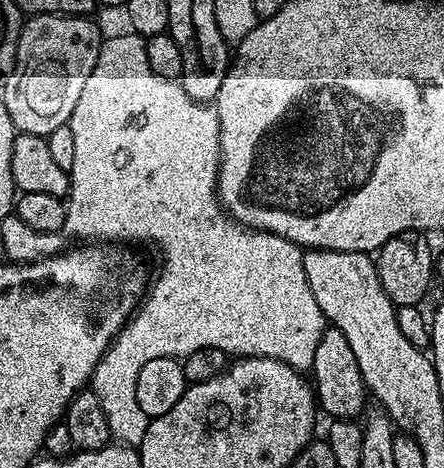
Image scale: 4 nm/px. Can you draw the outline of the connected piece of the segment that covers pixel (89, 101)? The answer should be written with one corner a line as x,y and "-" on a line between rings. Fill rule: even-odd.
125,32
113,38
105,37
100,43
98,64
94,64
94,72
86,79
82,88
82,96
74,107
68,127
74,132
74,164
70,171
70,193
66,198
68,211
64,221
63,233
76,240
128,240
137,238
140,242
157,242
164,246
164,267
160,270
160,279
151,283
138,309
131,319
124,323
113,338
108,351
98,360
92,373
90,389
96,393
102,404
102,412
106,412
106,424
110,424
110,432
117,443
133,448
139,447
142,436
146,436
146,428
150,419
142,408
138,408
136,385
138,372
150,360
159,358
175,358
182,360
190,352
198,352
198,348
218,348
229,356
242,358
273,358
290,364
301,372
311,371
314,351
318,348
318,340
322,340
326,323
322,308
318,308
318,300
314,300
314,292
310,292
310,280
306,280
304,267
305,251
290,240
265,230
251,230
236,221
220,204
216,192
216,178
220,174
220,124
215,109
211,105
201,104
191,99
183,90
181,83
175,78
160,76
147,63
147,44
138,34

